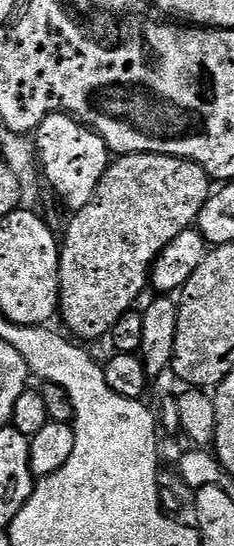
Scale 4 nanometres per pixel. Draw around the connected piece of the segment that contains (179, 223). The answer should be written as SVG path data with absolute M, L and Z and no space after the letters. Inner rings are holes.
M126 154L117 157L109 165L108 171L102 176L102 180L90 200L90 204L86 204L81 210L77 210L71 215L72 223L69 224L68 231L62 234L62 245L60 248L60 308L58 314L61 319L64 317L65 324L77 334L77 336L75 335L77 339L100 338L103 334L104 337L111 335L112 329L122 320L124 314L136 306L135 302L139 300L144 286L146 290L149 285L152 263L155 262L156 257L164 251L166 244L170 244L170 240L174 240L183 230L193 229L194 223L199 219L202 208L207 204L210 197L208 185L210 185L210 179L207 172L197 162L191 162L185 158L175 158L165 154ZM176 173L184 174L184 195L181 198L179 198L179 184L172 182L172 174Z

